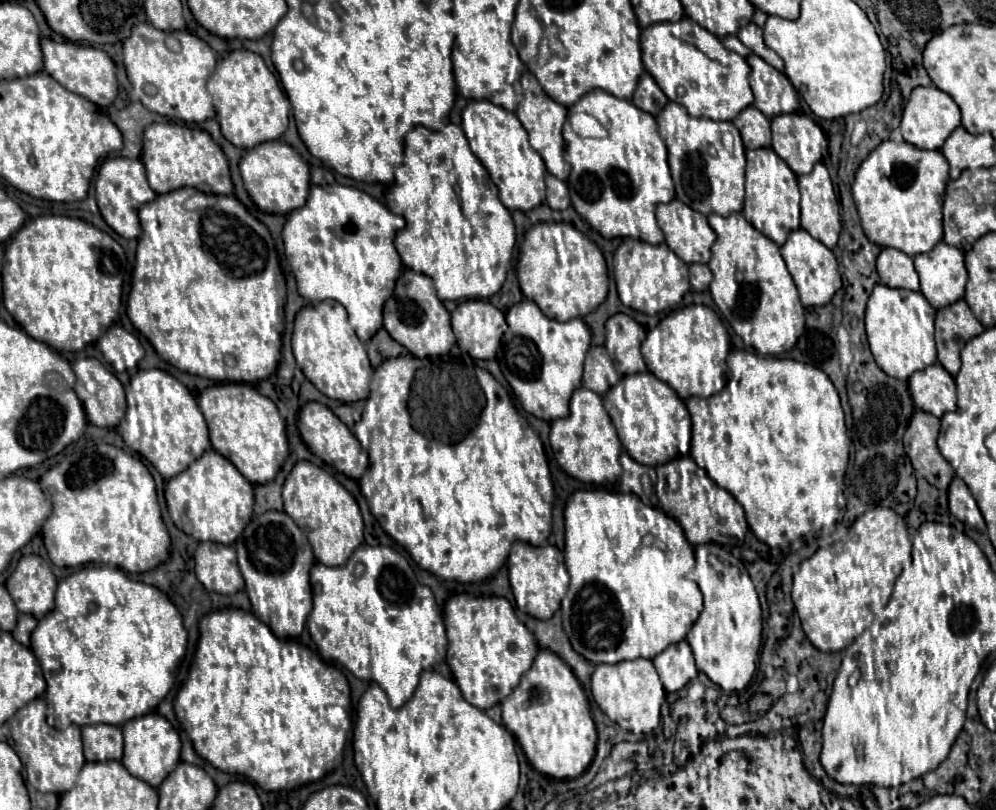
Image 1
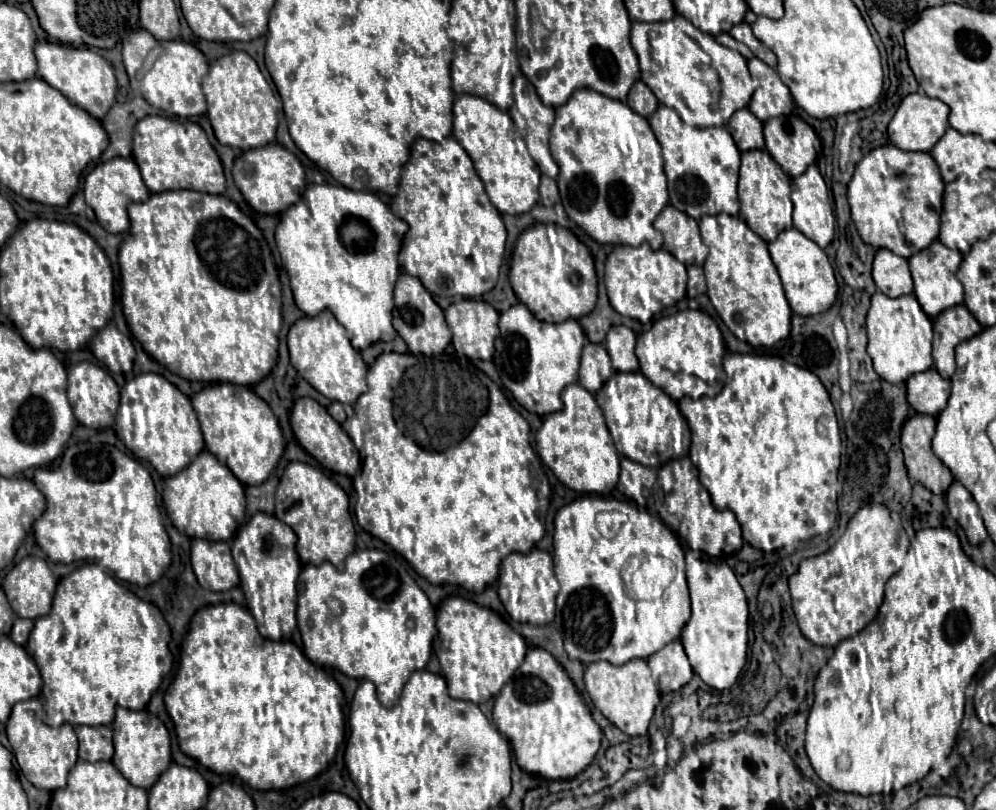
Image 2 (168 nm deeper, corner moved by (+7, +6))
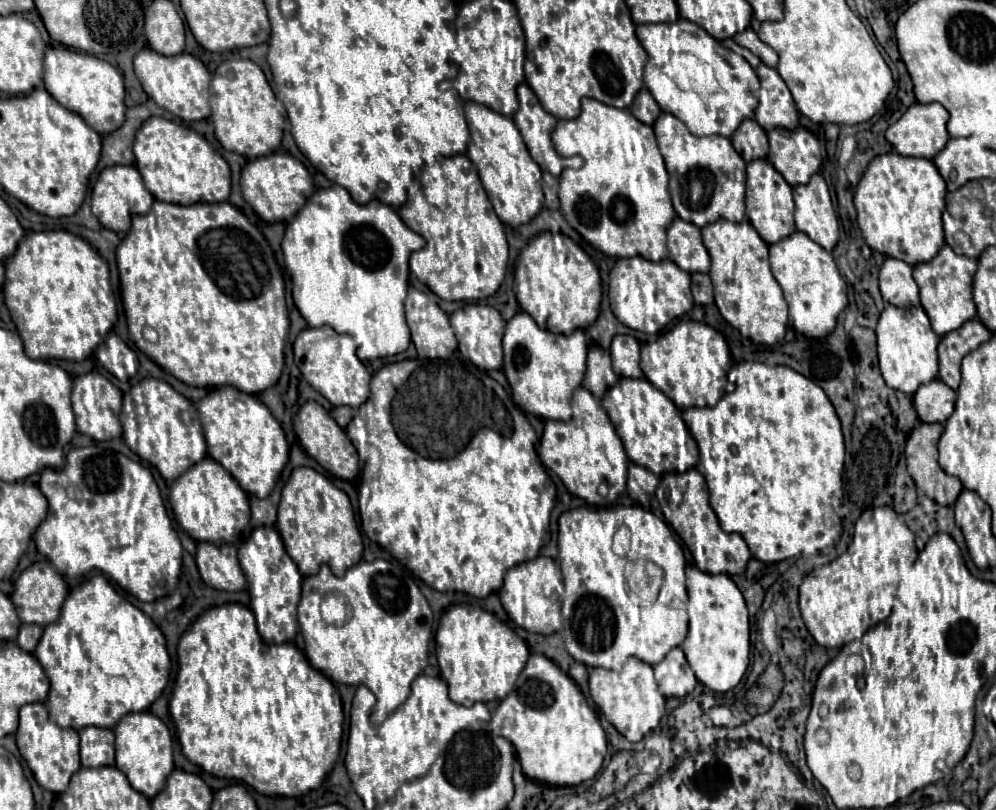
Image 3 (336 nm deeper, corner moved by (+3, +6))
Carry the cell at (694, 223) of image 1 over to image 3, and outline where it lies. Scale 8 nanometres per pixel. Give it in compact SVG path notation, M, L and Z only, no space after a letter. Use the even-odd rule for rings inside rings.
M675 218L667 230L667 248L671 256L669 260L681 270L689 274L709 270L709 254L701 240L701 230L695 224Z

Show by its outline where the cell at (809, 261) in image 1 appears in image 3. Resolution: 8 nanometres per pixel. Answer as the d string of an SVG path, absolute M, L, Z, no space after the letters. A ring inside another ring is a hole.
M795 232L783 242L769 246L769 262L775 280L789 304L789 324L807 338L825 338L835 330L837 316L847 308L847 284L841 278L833 256L807 234Z

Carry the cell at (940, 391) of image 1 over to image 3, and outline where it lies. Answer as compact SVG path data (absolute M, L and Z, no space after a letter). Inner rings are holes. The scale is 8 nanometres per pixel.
M933 380L929 384L923 384L915 394L913 394L913 406L925 424L945 424L947 418L955 410L955 400L957 394L943 384L941 380Z

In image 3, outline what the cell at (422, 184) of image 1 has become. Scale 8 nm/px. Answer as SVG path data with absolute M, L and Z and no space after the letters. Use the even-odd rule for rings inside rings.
M465 154L439 158L433 168L425 168L421 176L409 186L407 202L399 208L401 220L417 234L425 238L425 246L411 254L409 268L411 274L431 288L441 300L483 300L495 294L503 282L509 258L509 246L503 224L497 218L489 200L485 200L485 188L471 160Z

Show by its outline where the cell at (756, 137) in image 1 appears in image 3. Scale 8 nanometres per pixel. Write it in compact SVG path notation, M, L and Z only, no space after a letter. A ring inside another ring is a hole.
M745 120L737 128L737 132L731 136L731 142L733 142L733 148L739 152L739 156L745 162L765 158L769 152L767 134L755 120Z

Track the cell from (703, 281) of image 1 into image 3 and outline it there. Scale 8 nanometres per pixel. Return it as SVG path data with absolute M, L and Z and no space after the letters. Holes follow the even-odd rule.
M691 274L691 290L693 290L695 304L699 306L713 304L713 286L709 274Z

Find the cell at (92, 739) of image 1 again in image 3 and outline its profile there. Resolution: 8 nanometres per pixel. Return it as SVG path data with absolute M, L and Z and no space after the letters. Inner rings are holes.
M87 726L79 732L79 738L81 738L81 766L85 768L115 766L113 730Z

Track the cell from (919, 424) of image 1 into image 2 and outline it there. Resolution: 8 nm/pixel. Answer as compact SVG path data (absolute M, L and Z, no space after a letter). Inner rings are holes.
M913 414L901 432L901 450L909 478L921 482L933 494L945 494L953 482L951 470L933 454L931 438L935 418L929 414Z

